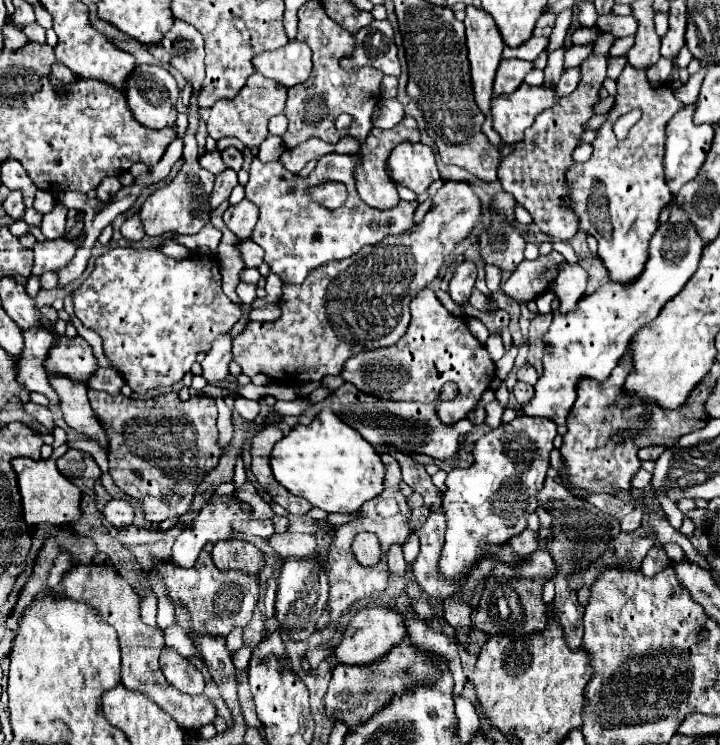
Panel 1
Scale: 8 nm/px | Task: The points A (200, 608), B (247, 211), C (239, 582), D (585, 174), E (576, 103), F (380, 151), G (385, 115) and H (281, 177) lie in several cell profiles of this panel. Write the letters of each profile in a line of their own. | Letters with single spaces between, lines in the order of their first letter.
A C
B
D
E
F
G
H

